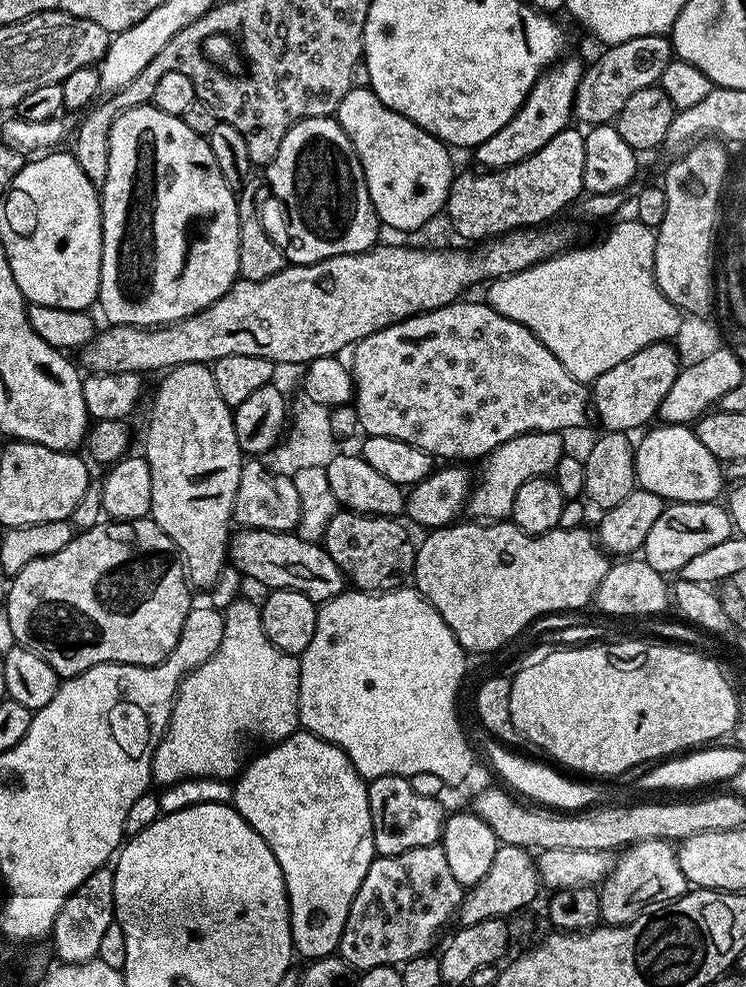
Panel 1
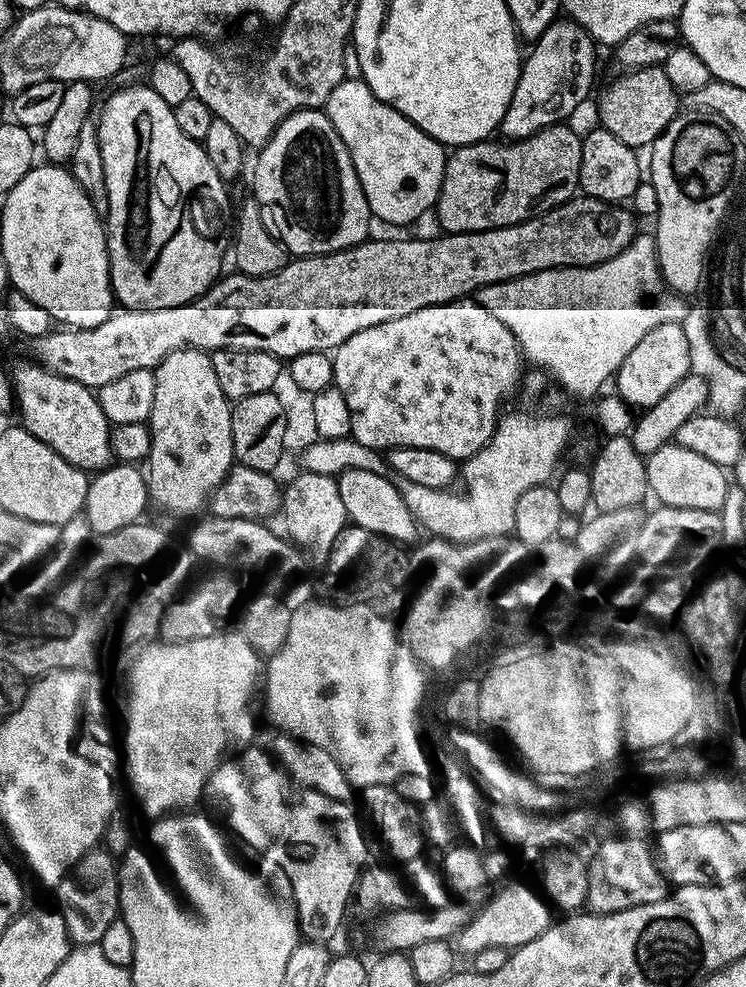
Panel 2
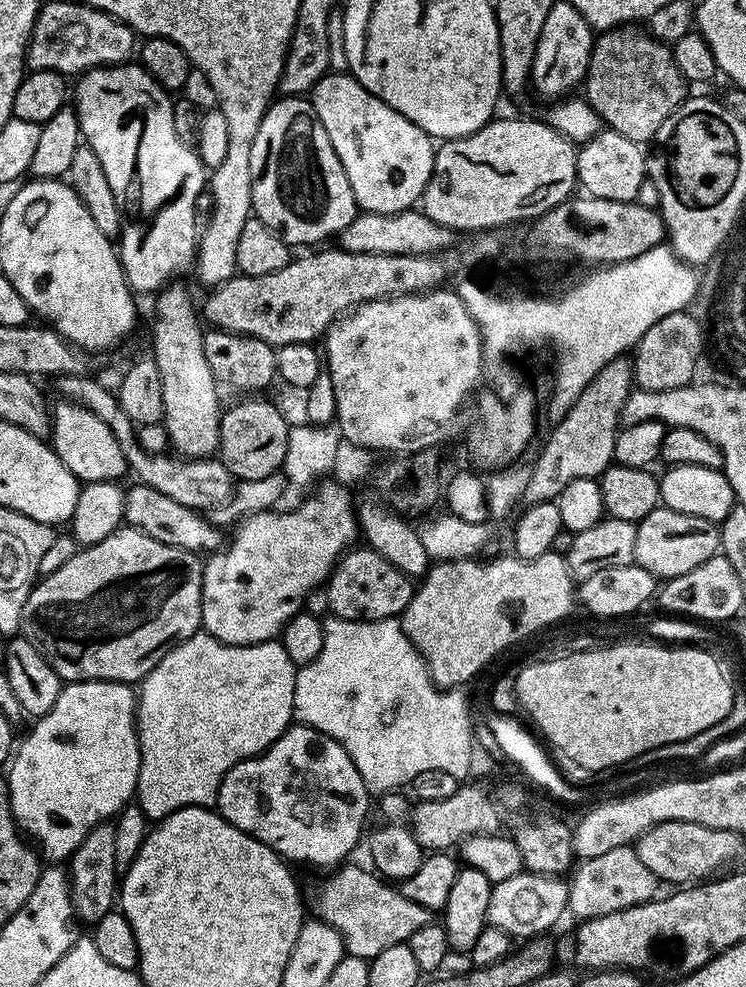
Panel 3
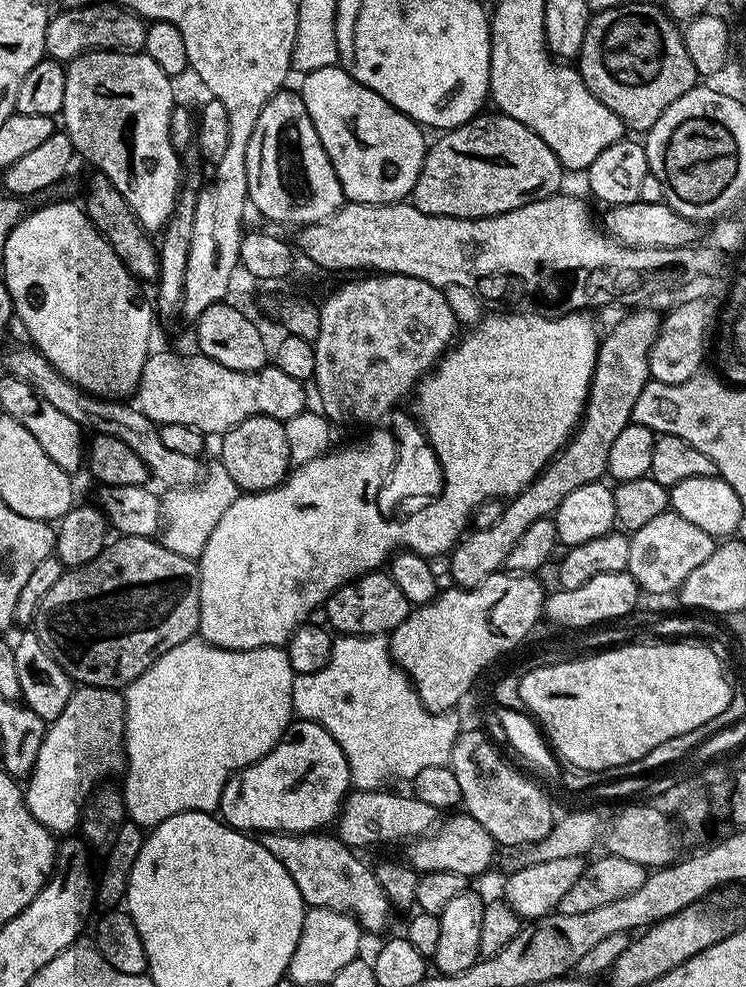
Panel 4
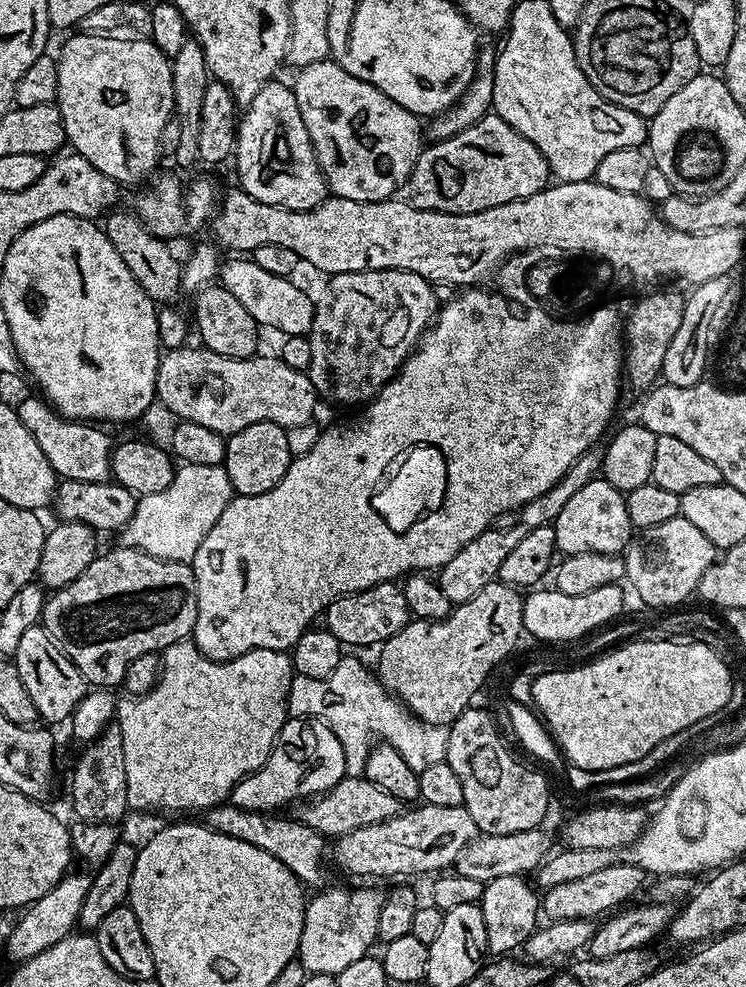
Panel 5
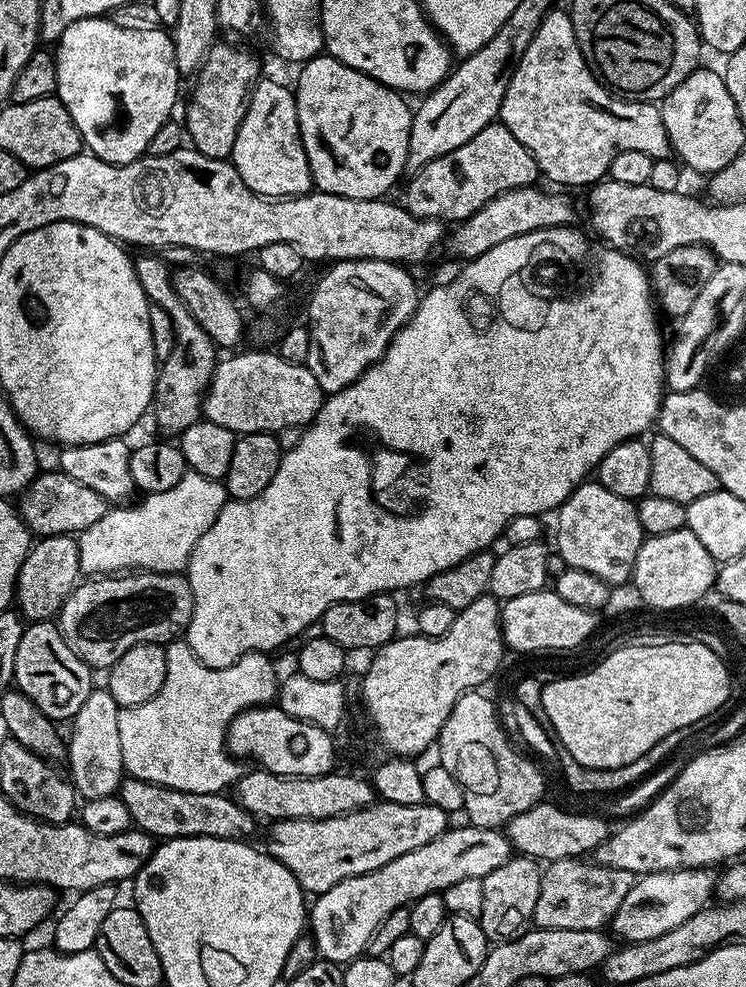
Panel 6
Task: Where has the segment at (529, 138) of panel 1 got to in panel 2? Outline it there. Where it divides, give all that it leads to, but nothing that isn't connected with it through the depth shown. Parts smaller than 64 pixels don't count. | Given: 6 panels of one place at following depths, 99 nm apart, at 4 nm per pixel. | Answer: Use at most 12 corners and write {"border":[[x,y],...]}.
{"border":[[558,18],[523,57],[505,141],[565,123],[588,96],[598,45]]}

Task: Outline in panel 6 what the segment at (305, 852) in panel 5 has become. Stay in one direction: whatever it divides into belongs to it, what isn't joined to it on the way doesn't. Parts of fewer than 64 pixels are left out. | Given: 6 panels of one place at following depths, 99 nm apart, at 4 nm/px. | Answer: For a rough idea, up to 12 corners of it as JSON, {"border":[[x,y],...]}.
{"border":[[128,776],[118,795],[160,842],[248,842],[257,817],[224,792],[190,794]]}

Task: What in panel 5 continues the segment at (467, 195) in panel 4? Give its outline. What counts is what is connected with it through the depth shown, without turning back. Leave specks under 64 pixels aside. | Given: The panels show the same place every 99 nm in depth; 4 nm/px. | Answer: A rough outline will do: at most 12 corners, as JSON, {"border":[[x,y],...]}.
{"border":[[495,114],[429,145],[406,199],[474,214],[550,183]]}

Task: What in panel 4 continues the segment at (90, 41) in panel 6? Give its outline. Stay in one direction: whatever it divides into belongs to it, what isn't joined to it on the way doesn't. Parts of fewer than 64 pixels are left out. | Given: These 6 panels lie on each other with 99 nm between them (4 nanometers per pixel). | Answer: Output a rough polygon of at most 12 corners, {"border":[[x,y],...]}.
{"border":[[143,52],[66,64],[62,128],[149,234],[182,183],[173,81]]}

